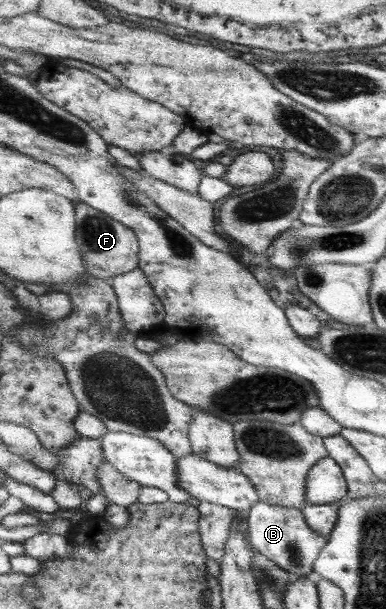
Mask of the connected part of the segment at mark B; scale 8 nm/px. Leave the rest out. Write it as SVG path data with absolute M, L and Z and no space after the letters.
M260 501L260 504L250 510L247 517L252 547L257 548L265 557L292 573L294 577L315 575L314 565L327 545L328 537L319 537L317 533L313 533L303 510Z

